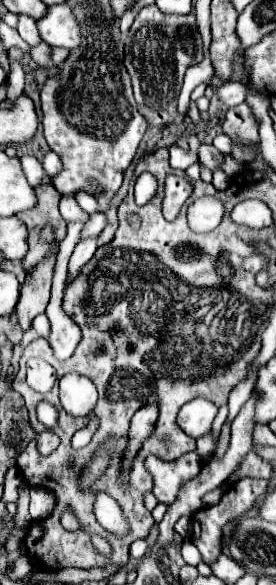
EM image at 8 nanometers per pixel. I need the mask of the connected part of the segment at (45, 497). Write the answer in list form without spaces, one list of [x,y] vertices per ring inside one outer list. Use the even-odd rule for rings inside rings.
[[[30,488],[30,516],[34,520],[44,520],[52,514],[54,496],[44,488]]]

